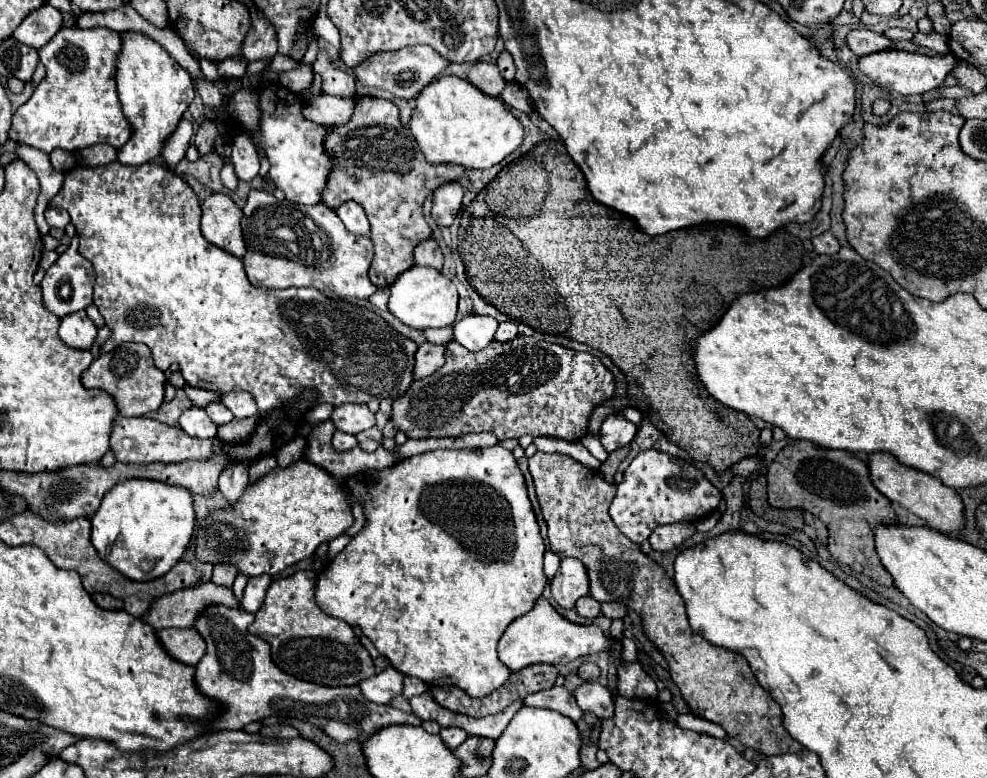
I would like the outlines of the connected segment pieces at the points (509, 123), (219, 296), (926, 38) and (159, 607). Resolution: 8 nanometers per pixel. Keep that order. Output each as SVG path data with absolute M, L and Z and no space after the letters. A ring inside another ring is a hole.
M441 76L415 98L417 106L409 130L431 164L459 164L463 168L491 168L523 142L523 126L509 108L493 96L481 94L471 82L457 76Z
M113 160L111 164L105 166L85 166L85 164L75 164L65 172L65 180L61 190L49 200L49 206L61 206L69 212L71 222L75 228L79 228L79 252L83 254L97 270L97 280L95 280L95 306L99 308L105 324L113 330L111 340L103 346L103 350L111 350L119 342L141 342L147 344L153 352L153 360L159 366L159 370L169 370L171 364L179 364L183 378L187 380L189 386L197 386L203 390L211 390L217 394L227 394L231 390L247 390L253 394L257 400L259 412L267 414L275 406L283 406L289 400L293 400L303 388L317 388L319 400L321 402L331 402L335 406L345 404L345 402L357 402L357 404L367 404L371 398L383 400L383 398L399 398L405 394L405 390L413 382L413 354L417 350L415 342L403 338L399 332L395 332L381 316L375 312L369 312L367 308L355 306L345 300L331 300L325 294L317 292L315 288L287 288L287 290L265 290L265 288L255 288L253 284L247 282L243 262L209 244L205 236L199 230L199 198L195 190L179 178L173 170L161 166L161 164L141 164L141 166L121 166L121 162Z
M919 32L919 34L915 34L913 42L919 44L919 46L927 46L927 48L939 52L939 54L949 54L951 52L949 46L947 46L947 38L937 34L937 32L931 32L931 34L921 34Z
M205 582L203 586L177 590L173 594L165 594L151 604L151 610L145 618L155 630L163 628L191 628L195 618L213 604L223 604L229 608L239 608L241 602L233 594L231 588L219 586L213 582Z

